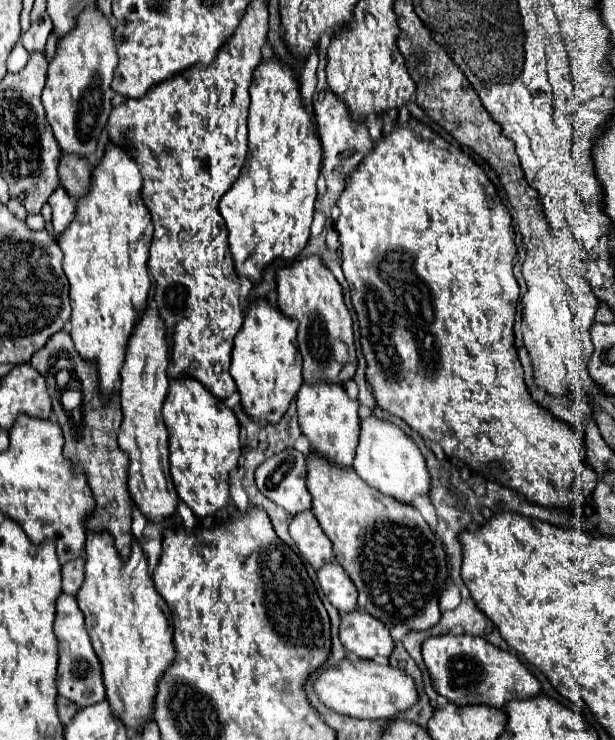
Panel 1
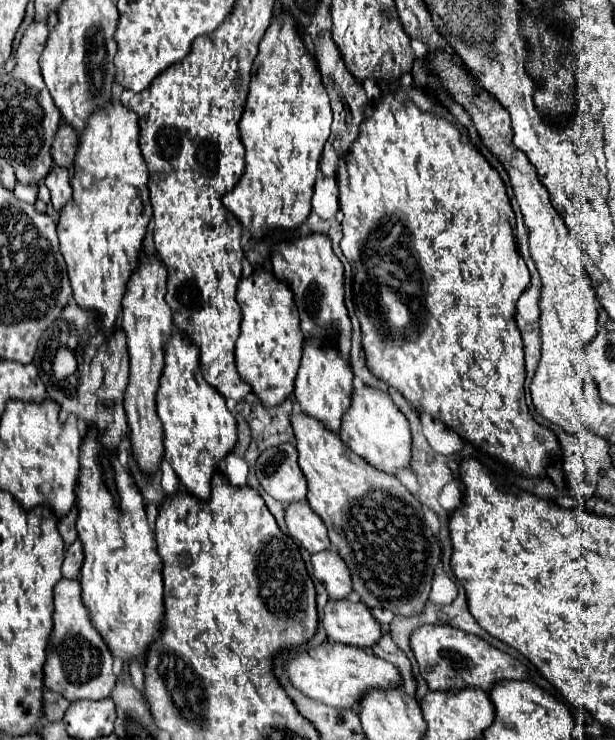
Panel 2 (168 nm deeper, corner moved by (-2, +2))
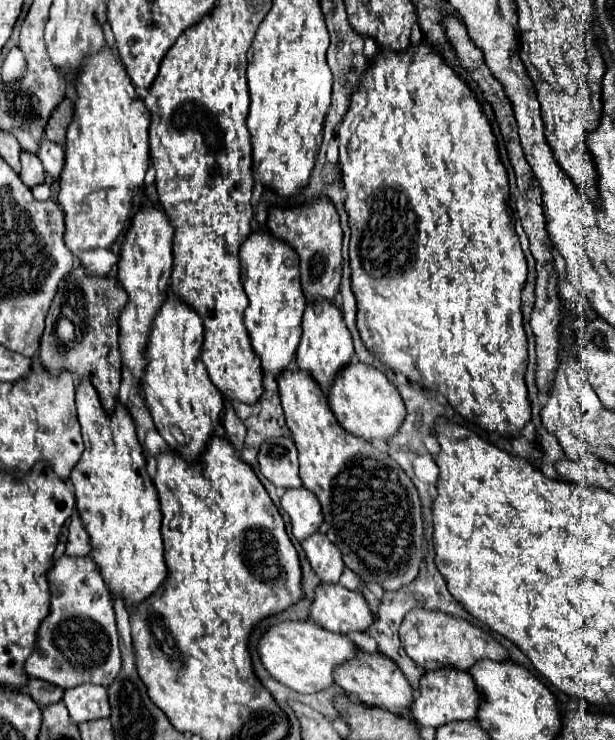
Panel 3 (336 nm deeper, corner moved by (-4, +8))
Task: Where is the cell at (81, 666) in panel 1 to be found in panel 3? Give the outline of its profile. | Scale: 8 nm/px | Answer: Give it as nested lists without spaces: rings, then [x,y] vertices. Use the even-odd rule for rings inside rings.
[[[63,554],[47,572],[47,580],[49,580],[49,592],[51,592],[51,608],[49,608],[49,616],[39,626],[35,648],[31,656],[25,660],[25,672],[31,678],[57,684],[63,690],[75,688],[79,684],[109,686],[121,670],[121,652],[119,652],[119,638],[115,628],[113,598],[97,564],[91,560],[91,556]]]

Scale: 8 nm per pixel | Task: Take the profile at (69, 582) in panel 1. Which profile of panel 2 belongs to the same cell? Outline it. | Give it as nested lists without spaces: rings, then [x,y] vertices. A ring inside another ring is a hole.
[[[75,540],[67,552],[65,552],[65,562],[63,562],[63,576],[77,580],[81,574],[81,566],[83,566],[83,546],[79,540]]]

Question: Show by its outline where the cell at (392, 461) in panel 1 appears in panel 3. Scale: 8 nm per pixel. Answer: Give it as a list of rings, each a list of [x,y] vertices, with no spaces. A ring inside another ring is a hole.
[[[351,362],[349,368],[343,368],[339,372],[327,392],[327,400],[339,424],[345,426],[347,432],[363,436],[369,442],[375,438],[381,438],[385,442],[389,436],[393,436],[393,432],[397,432],[405,418],[405,404],[399,390],[379,368],[367,366],[363,362]]]

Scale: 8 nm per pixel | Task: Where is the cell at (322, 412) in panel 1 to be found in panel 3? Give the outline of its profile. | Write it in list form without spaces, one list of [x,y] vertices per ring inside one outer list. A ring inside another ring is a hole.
[[[315,300],[307,304],[301,326],[303,326],[303,336],[297,348],[297,366],[313,374],[313,378],[319,382],[323,392],[327,392],[337,372],[345,368],[353,360],[353,354],[355,354],[351,334],[343,320],[343,312],[341,308],[337,308],[335,304],[327,300]]]

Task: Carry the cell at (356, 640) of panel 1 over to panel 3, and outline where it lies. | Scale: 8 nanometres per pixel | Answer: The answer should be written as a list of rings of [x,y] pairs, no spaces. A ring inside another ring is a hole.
[[[319,584],[315,588],[315,596],[309,608],[309,618],[329,630],[329,632],[341,632],[341,634],[349,634],[349,632],[365,632],[365,628],[369,628],[369,624],[373,624],[373,614],[363,598],[361,592],[353,592],[343,588],[341,584]]]

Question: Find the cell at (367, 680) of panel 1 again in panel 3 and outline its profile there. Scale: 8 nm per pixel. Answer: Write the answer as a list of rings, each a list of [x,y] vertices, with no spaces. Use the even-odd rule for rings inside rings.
[[[285,620],[273,624],[265,630],[259,640],[257,654],[265,666],[265,670],[287,688],[299,694],[313,694],[333,684],[333,668],[349,658],[353,658],[357,646],[343,634],[329,632],[311,620]]]

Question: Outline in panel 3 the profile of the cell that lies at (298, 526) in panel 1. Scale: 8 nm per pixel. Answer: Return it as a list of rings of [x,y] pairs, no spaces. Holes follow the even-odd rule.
[[[287,488],[281,496],[281,508],[289,514],[297,540],[305,540],[305,536],[317,532],[323,522],[319,500],[307,488]]]

